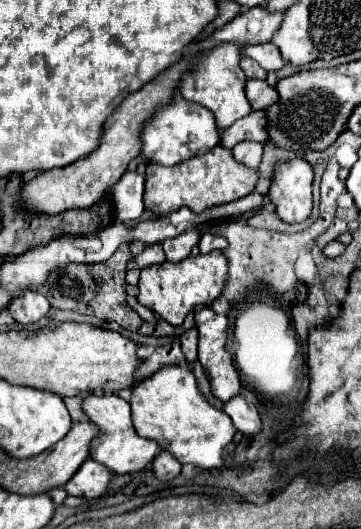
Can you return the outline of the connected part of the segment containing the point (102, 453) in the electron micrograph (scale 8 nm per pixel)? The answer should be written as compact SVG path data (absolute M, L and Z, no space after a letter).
M89 394L81 406L83 406L83 412L89 416L89 420L101 430L97 434L97 438L93 438L93 444L89 450L91 458L105 464L113 474L139 472L159 454L157 442L145 440L135 432L135 428L131 424L129 402L125 402L117 394Z

